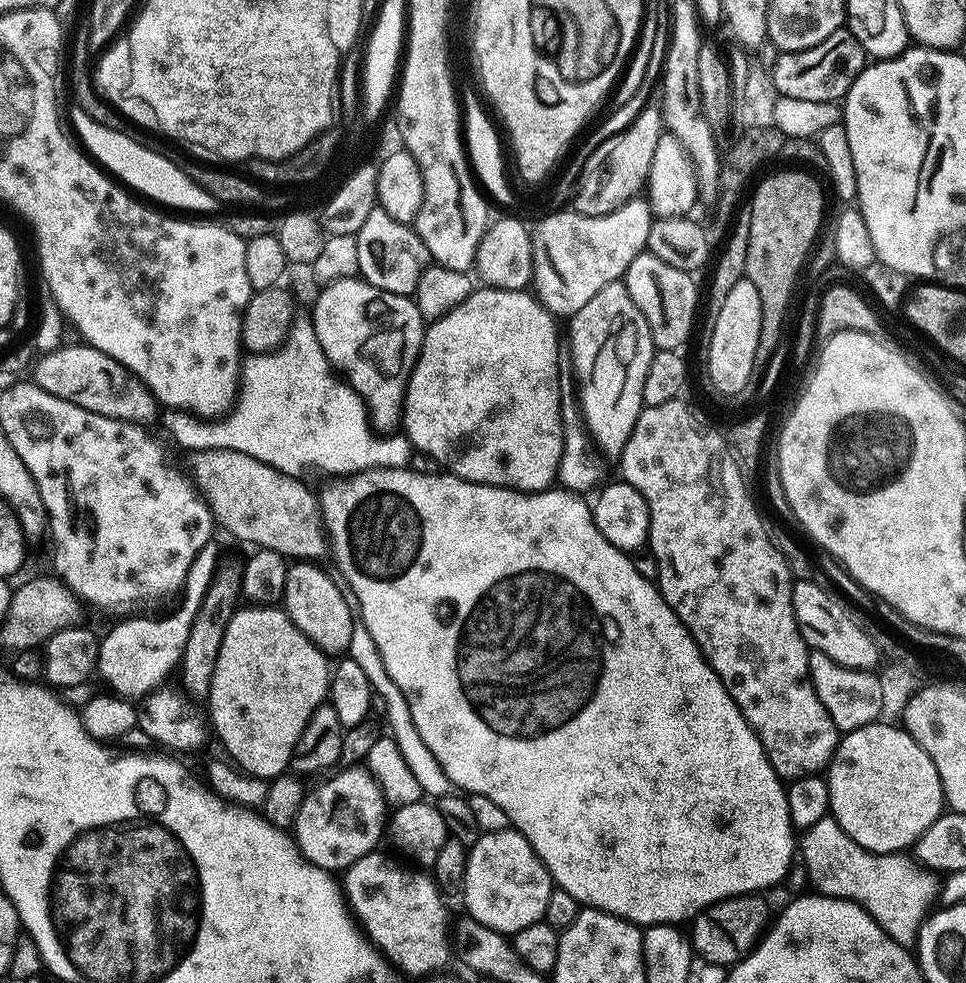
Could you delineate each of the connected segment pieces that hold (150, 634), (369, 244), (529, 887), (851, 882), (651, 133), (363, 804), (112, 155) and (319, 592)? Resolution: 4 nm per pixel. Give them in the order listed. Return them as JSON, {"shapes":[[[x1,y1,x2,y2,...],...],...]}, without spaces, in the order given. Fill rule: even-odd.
{"shapes":[[[209,542,198,550,194,562,188,571,188,577,182,589,184,601,177,606,176,612,164,616,161,620,151,620,151,615,142,614,137,618,124,618,109,630,98,644,95,671,117,697,135,698,152,692,168,675,177,671,183,658,183,650,190,634,192,620,202,606,203,598,217,573,218,561,222,549,216,542],[138,619,138,620,136,620]],[[377,206,367,215,366,222,355,237,359,275,363,280,390,294,412,296,415,293,417,280,421,270,426,266,429,254,412,224,403,224,395,220,387,210]],[[515,828,486,832,468,848,468,865,464,871,462,889,464,904,475,923,501,934,514,934,526,926,539,924,546,914,546,902,554,885,552,875,538,854]],[[830,814,814,822,814,826,803,829,802,839,798,844,798,852,804,856,804,864,816,883,815,891,825,896,836,896,839,900,853,900,860,908,864,908,872,915,874,922,894,942,898,942,904,948,911,949,916,942,916,936,920,932,920,926,924,923,933,907,934,899,938,894,937,881,934,882,927,873,920,871,910,860,903,860,905,857,900,854,885,854,883,852,867,852]],[[645,106,638,114,638,118,634,118,634,122,630,122,630,126,626,126,618,134,606,138,606,142,602,142,602,146,598,146,598,150,594,150,594,154,590,154,590,158,584,164,584,169,580,172,580,179,574,188,576,197,573,198,571,207,575,211,587,216,610,214,614,210,618,210,618,206,631,199,639,187,641,189,647,183,650,162,654,158,654,150,658,147,658,138,666,131,661,109,652,107]],[[355,766,334,775,305,795,293,823,292,837,305,860,324,871,338,872,379,845,386,828,386,801,367,769]],[[73,105,70,112,70,120,76,130,75,135,77,139,82,140,81,145,83,149,107,172,110,173,117,181,122,180,129,189,132,189,139,195,144,194,146,197,164,205,168,206,170,210,186,210,188,214,212,214,208,212,214,212,220,208,219,201,214,198,204,187,198,186,194,182,187,171,181,166,181,168,164,155,140,144,136,139,124,134,123,129,108,128,102,126,101,123,94,122,79,105]],[[316,562,289,563,286,582,284,583,284,591,282,593,282,606,291,620,294,621,318,647,330,654,333,654,332,652,344,654,348,652,351,640,353,622,351,610,350,607,346,606,344,588,341,587,341,585,336,585,320,567,321,565]]]}

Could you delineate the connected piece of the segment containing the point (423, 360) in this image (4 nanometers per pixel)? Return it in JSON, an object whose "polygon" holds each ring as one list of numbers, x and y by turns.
{"polygon":[[493,286,477,287,465,300,444,316,431,321,424,329,424,341,408,376,408,389,404,392,402,432,417,453,435,460,441,469,472,484,489,484,499,488,512,488,516,492,543,492,553,487,558,462,562,458,564,427,560,413,560,336,556,333,557,317,549,312,539,299,528,290,506,290]]}

